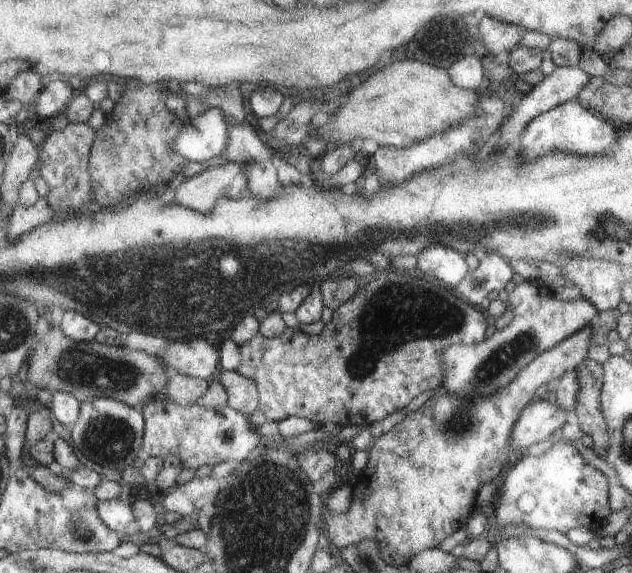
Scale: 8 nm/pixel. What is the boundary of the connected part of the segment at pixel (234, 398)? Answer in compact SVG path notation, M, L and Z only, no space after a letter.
M221 371L218 373L220 384L226 388L229 400L228 405L242 414L254 414L259 408L259 390L257 382L248 380L246 375L236 371Z

